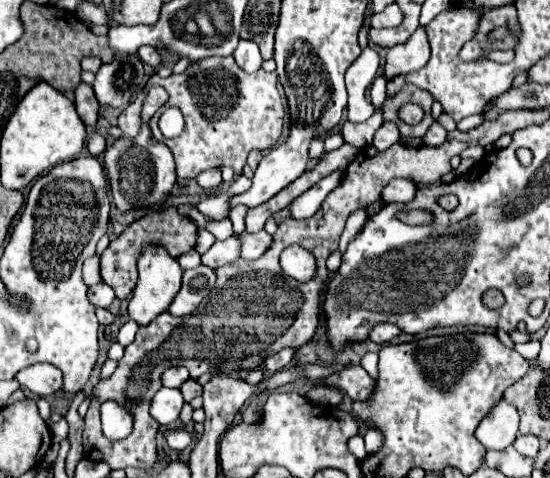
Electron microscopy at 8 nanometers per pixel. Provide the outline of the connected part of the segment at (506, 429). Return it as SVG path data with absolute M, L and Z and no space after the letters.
M500 401L480 421L476 437L486 449L506 449L518 437L518 411L510 403Z

